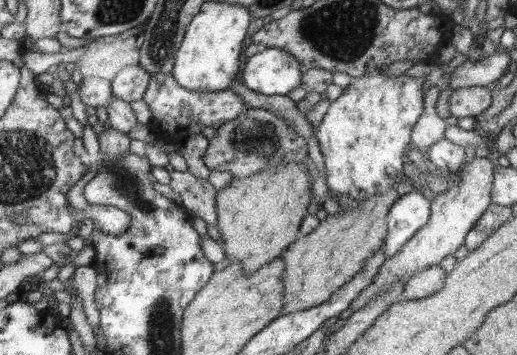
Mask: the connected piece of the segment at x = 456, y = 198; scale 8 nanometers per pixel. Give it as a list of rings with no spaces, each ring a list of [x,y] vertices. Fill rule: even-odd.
[[[473,157],[462,168],[460,177],[454,185],[442,193],[433,195],[429,221],[410,238],[410,242],[404,244],[404,248],[398,254],[394,254],[395,256],[382,264],[374,282],[368,284],[349,307],[354,311],[360,310],[372,297],[384,293],[392,283],[402,279],[408,280],[408,277],[416,275],[418,271],[439,265],[448,256],[453,256],[456,250],[464,245],[466,235],[471,228],[474,228],[478,218],[493,203],[492,193],[490,193],[493,182],[494,164],[487,158]]]

